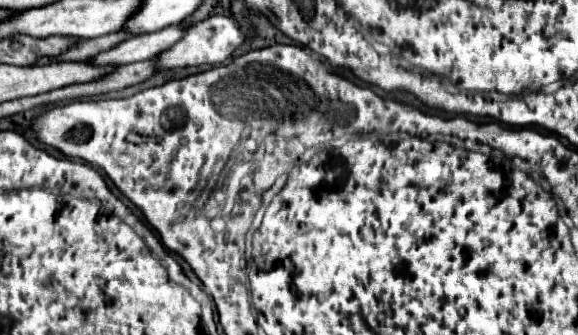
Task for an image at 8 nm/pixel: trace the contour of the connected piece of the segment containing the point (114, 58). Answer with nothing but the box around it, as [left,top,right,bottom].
[92,24,190,66]

